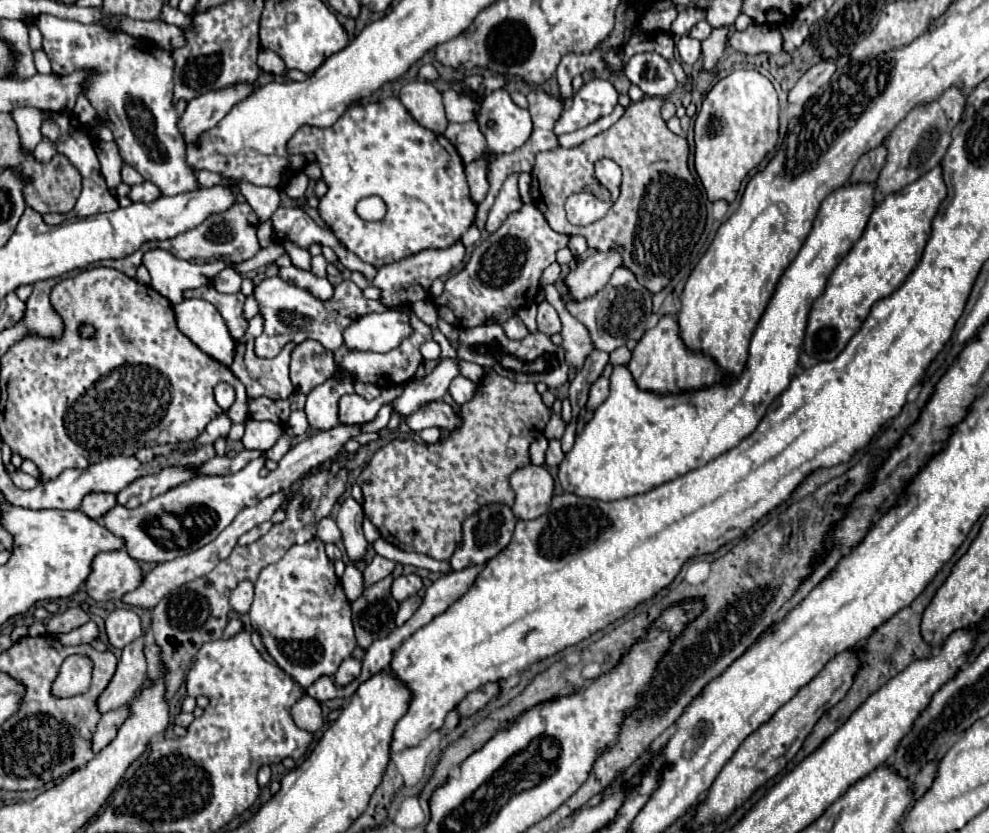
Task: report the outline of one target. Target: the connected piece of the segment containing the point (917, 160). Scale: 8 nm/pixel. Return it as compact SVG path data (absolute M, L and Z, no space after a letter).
M953 85L947 91L943 91L939 99L931 103L919 103L907 113L907 117L887 137L889 155L885 169L877 179L877 193L875 193L877 203L883 201L889 193L895 193L901 187L921 179L925 173L929 173L933 167L941 163L943 155L951 145L951 131L961 121L963 109L965 109L965 91Z

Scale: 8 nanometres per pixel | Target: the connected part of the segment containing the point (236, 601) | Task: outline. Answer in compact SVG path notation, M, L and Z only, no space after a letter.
M241 581L241 585L237 585L237 589L233 589L229 605L235 613L243 615L249 611L253 603L253 583L251 581Z

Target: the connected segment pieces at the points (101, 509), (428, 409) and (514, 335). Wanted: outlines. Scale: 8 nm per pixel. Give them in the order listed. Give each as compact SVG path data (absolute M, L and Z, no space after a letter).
M89 493L81 503L81 511L91 519L101 519L115 505L117 505L117 495L113 493Z
M431 401L431 403L421 405L409 417L405 417L405 423L413 431L421 431L427 427L439 427L443 431L453 431L461 423L461 419L459 419L459 415L455 415L451 411L451 407L447 403Z
M517 315L509 317L509 319L503 323L503 329L505 329L505 333L507 333L509 339L521 339L521 337L525 337L525 335L529 333L527 327L525 327L525 323L523 323Z

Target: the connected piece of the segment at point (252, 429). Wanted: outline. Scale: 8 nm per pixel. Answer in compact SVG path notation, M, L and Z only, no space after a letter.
M247 419L247 429L245 429L241 443L245 445L245 449L257 449L257 451L265 453L267 449L271 449L277 443L277 439L283 433L285 431L281 429L281 425L273 425L271 421Z

